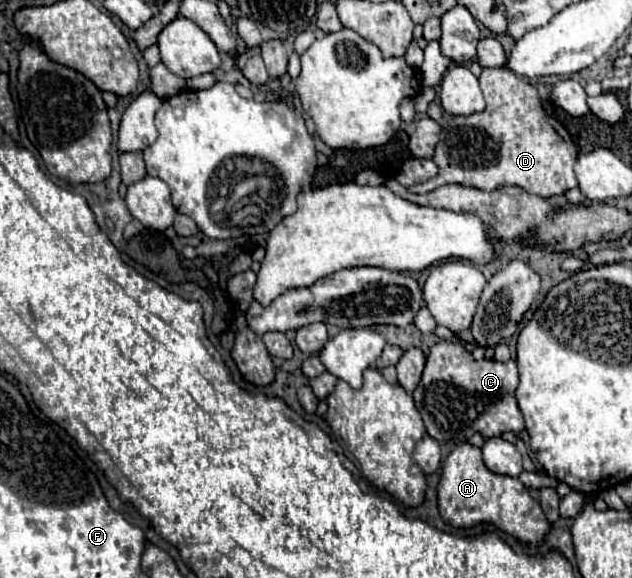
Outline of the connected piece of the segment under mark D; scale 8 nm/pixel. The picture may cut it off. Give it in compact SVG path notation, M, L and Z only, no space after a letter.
M484 68L480 88L486 98L484 112L456 116L444 128L434 152L440 172L436 178L414 186L412 192L426 194L444 184L462 184L492 192L502 186L518 186L530 194L550 198L576 188L574 160L578 148L568 130L548 116L540 104L538 90L504 68Z

